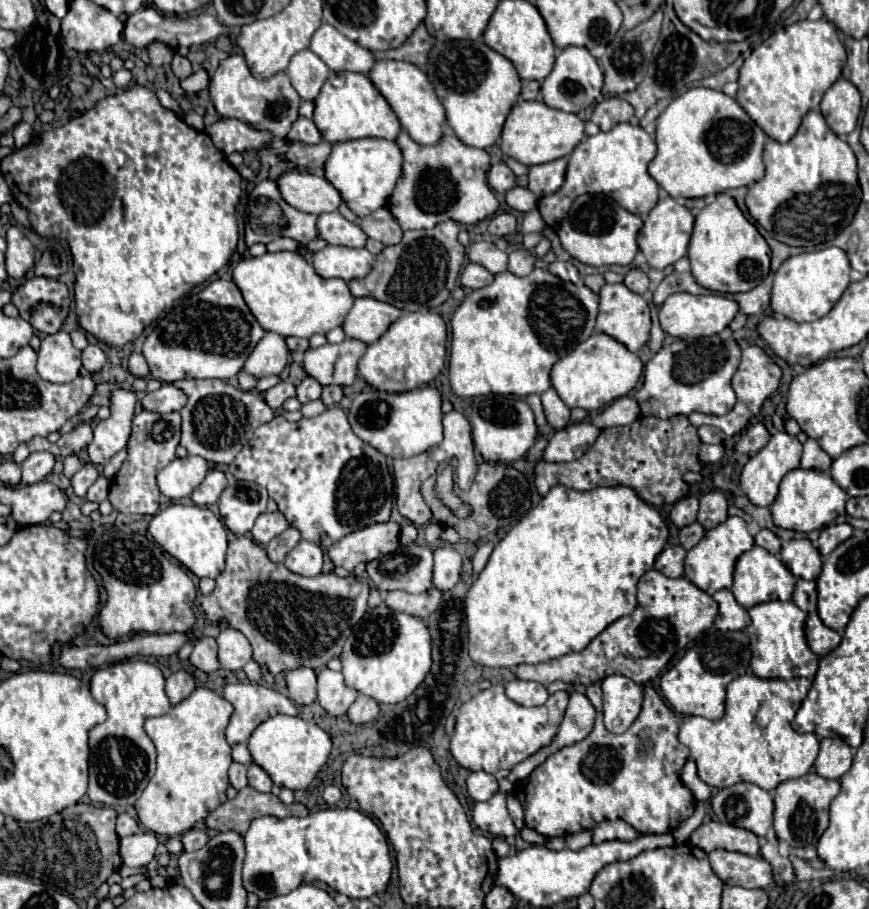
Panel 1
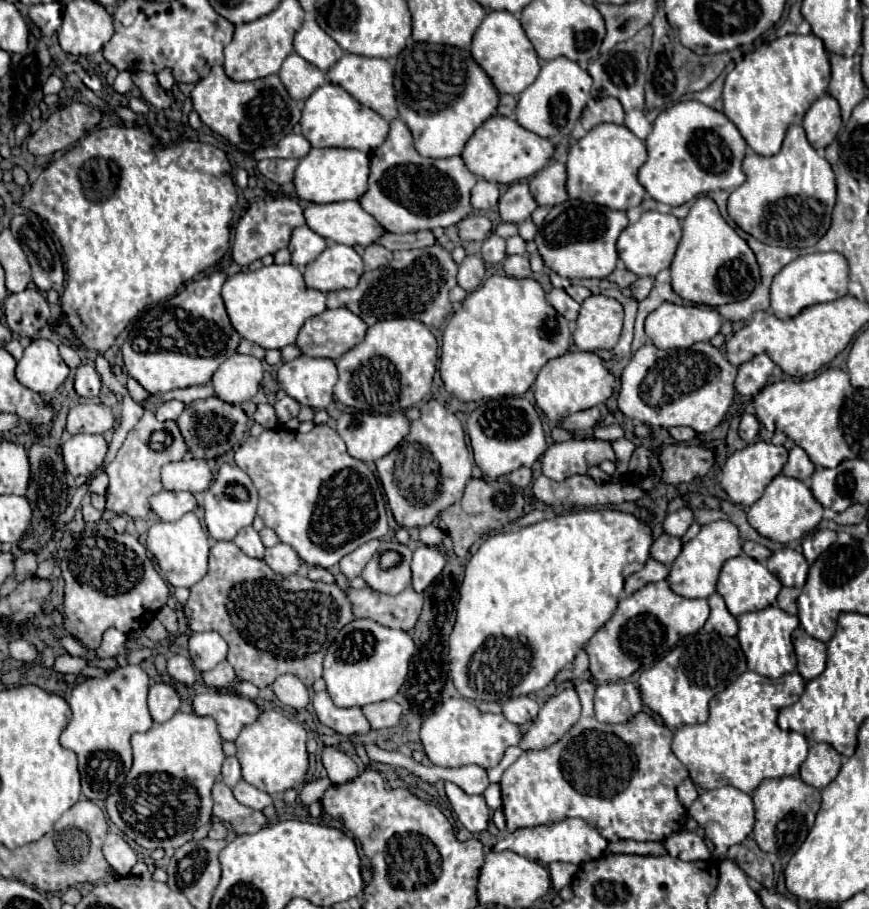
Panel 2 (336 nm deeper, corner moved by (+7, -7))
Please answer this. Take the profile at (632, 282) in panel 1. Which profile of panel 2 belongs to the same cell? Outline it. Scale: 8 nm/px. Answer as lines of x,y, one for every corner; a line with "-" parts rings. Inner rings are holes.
641,277
641,279
637,279
637,281
631,285
631,293
633,293
633,297
635,297
637,301
643,301
643,299
649,295
651,287
653,287
653,279
651,279
651,277

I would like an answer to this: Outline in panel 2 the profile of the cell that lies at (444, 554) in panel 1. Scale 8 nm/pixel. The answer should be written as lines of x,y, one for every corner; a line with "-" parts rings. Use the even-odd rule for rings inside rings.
421,545
413,551
411,573
413,573
413,589
421,593
445,567
445,557
439,549

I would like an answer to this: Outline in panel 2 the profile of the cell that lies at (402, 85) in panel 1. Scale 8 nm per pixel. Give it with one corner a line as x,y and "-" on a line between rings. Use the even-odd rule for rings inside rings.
345,53
335,65
329,67
327,77
331,83
339,83
345,91
351,91
359,103
367,103
367,107
375,107
379,115
383,115
387,121
397,117
397,103
395,103
395,89
393,89
393,67
385,59
373,59
363,55

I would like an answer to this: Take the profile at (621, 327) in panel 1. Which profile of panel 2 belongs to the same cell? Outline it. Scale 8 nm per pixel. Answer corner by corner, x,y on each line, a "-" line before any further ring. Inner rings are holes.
591,295
581,303
581,313
573,329
573,341
581,351
609,351
619,341
621,325
621,303
605,295

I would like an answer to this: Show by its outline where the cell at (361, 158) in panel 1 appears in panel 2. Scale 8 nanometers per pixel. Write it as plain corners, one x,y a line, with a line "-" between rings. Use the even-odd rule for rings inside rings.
311,149
297,165
293,185
297,197
309,203
335,203
359,199
367,191
369,155
357,149

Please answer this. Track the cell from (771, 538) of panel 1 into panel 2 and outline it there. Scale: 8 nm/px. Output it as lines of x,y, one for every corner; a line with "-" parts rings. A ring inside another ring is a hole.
745,541
745,543
743,543
743,551
745,551
749,557
757,559
759,563
765,563
765,561
769,559
769,555
771,555
771,551
769,551
767,547
763,547
763,545
755,543
755,541

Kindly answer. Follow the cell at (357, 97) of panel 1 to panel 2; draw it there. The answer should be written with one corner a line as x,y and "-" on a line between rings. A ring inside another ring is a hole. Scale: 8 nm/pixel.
333,83
321,85
305,101
301,113
301,127
311,147
345,147
345,149
359,149
363,153
375,151
375,147
383,143
389,131
389,123
377,111
363,107
345,89

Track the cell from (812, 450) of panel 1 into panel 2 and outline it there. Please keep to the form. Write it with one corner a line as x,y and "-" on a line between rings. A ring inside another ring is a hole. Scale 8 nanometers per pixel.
795,445
795,447
789,451
789,459
787,459
785,467
783,467
783,475
795,477
795,479
807,483
809,477
813,475
813,471
815,471
815,465
813,465
811,459
807,457
807,453
805,453
801,447

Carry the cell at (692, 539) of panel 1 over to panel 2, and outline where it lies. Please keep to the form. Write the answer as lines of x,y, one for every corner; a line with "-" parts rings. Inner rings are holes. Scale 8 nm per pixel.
663,533
661,537
657,537
651,545
651,557
663,565
671,565
675,561
675,557
681,553
681,539
671,537
667,533

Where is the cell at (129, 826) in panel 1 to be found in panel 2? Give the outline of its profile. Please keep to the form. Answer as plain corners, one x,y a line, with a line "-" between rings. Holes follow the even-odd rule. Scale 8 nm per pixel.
109,833
103,845
103,855
109,863
109,867
119,873
119,875
127,875
131,871
131,867
137,863
137,855
135,851
127,845
127,841
115,833

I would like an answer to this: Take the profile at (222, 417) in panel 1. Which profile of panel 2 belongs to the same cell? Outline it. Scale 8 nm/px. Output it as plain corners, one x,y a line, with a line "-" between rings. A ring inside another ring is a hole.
207,397
207,399
199,399
199,401
185,405
185,411
177,419
177,425
185,437
189,451
193,453
193,457
215,459
219,455
239,447
239,441
243,439
243,435
247,431
247,415
239,405
223,403
217,397

